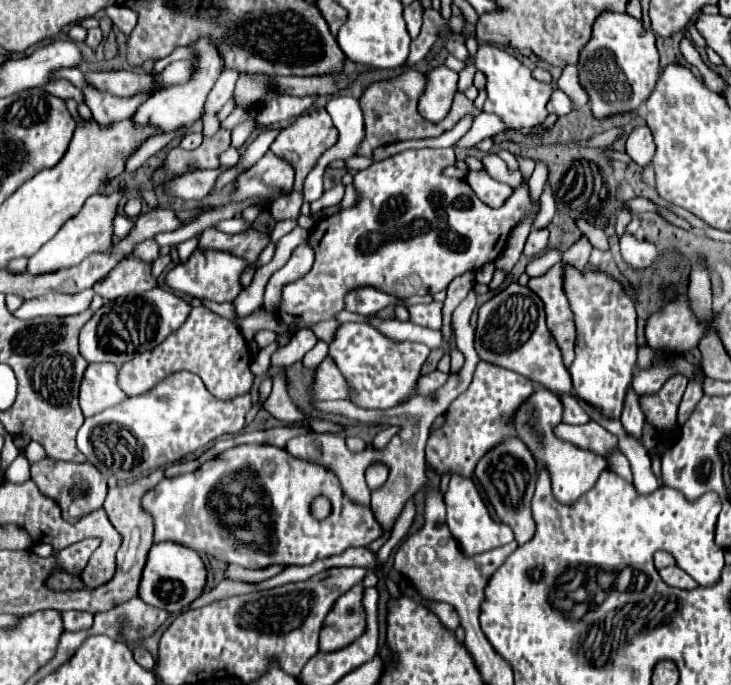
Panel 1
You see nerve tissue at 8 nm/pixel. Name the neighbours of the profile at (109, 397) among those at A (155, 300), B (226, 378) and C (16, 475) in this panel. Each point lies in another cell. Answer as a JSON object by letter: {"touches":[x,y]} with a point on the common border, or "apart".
{"A":{"touches":[105,361]},"B":{"touches":[118,384]},"C":"apart"}

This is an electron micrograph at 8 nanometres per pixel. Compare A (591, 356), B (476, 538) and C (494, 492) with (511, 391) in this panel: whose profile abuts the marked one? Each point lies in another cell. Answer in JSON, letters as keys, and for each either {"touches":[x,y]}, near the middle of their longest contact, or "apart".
{"A":"apart","B":{"touches":[463,475]},"C":{"touches":[489,450]}}

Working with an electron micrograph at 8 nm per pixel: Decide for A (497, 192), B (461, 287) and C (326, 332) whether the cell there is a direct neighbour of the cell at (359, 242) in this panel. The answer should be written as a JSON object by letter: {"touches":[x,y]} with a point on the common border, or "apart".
{"A":{"touches":[482,200]},"B":{"touches":[457,276]},"C":{"touches":[321,321]}}

